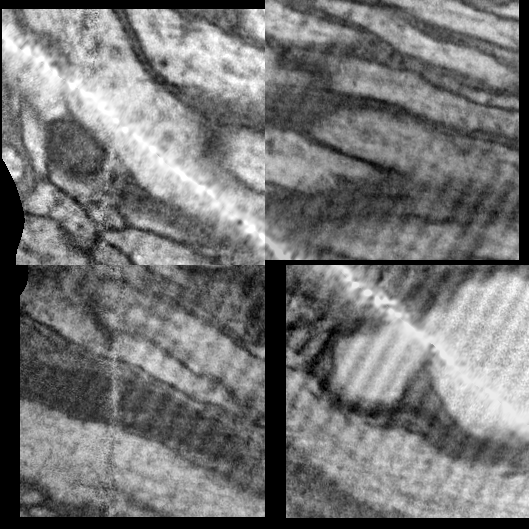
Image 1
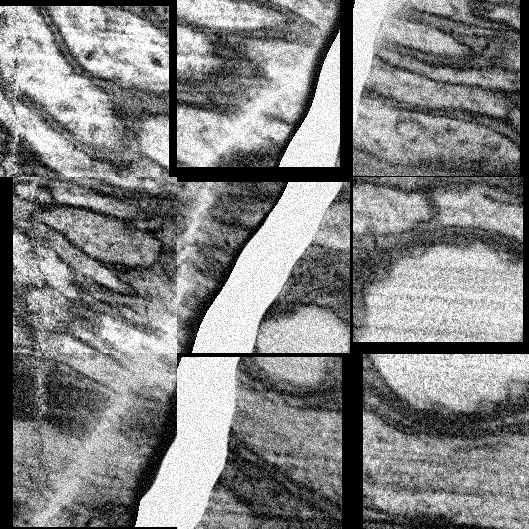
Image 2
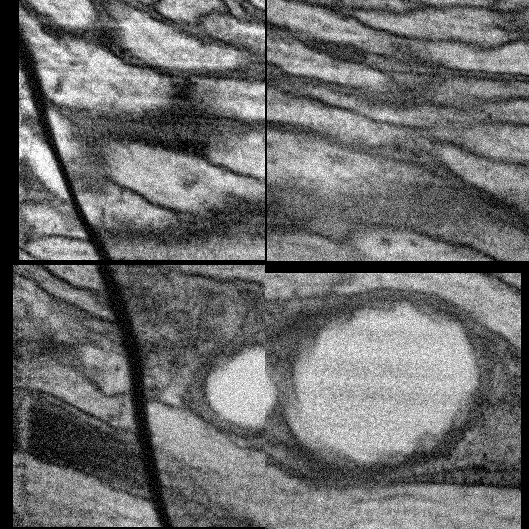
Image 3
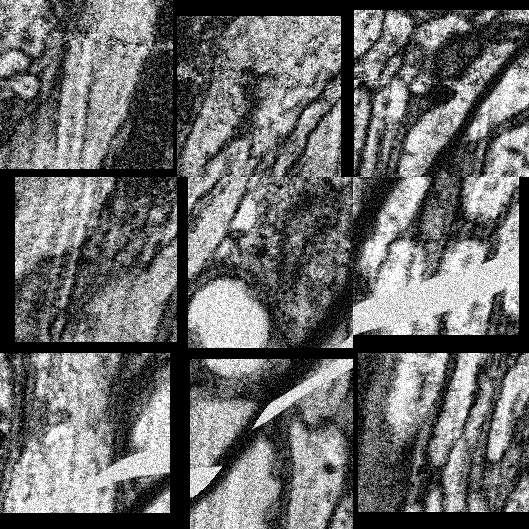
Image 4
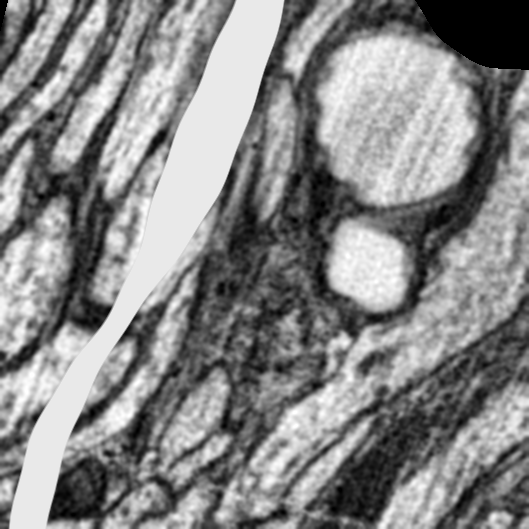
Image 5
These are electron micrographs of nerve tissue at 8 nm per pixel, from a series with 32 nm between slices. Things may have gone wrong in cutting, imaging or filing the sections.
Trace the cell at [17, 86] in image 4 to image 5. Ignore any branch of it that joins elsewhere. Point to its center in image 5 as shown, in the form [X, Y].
[500, 520]

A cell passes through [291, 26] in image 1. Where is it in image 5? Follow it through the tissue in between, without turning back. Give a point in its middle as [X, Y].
[2, 209]

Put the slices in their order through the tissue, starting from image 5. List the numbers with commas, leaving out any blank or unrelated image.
5, 1, 2, 3, 4

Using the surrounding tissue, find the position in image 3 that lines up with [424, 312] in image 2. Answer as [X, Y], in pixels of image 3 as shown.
[357, 378]

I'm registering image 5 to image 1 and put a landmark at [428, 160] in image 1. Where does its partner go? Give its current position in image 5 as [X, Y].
[152, 102]

